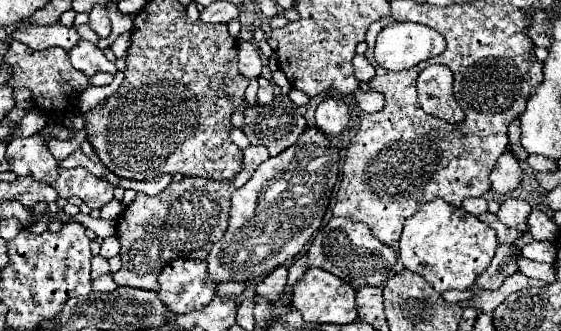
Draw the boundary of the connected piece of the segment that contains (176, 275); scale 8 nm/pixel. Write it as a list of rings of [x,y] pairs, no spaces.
[[[174,259],[158,275],[162,303],[176,315],[206,307],[216,295],[218,283],[206,279],[206,261]]]

